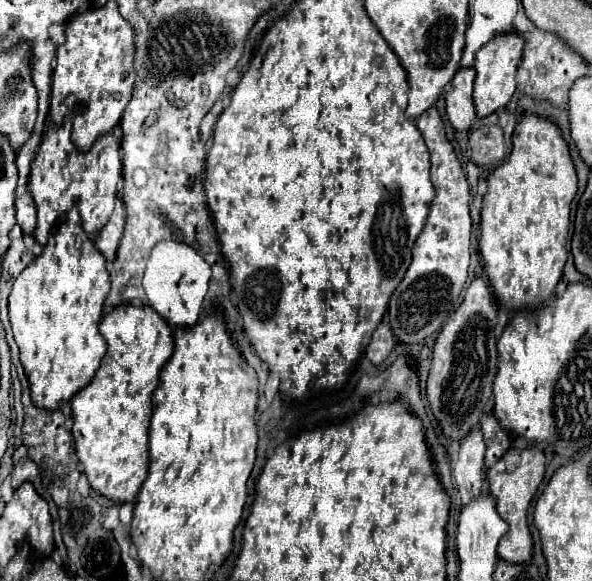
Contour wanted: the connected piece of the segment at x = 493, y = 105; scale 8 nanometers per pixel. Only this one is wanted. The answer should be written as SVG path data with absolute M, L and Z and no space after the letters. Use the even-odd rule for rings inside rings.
M499 34L497 38L489 40L485 46L481 46L475 54L475 90L473 90L473 100L475 100L475 110L479 118L485 118L499 108L505 108L507 102L511 100L515 92L515 74L517 66L521 60L523 52L523 38L519 34Z

